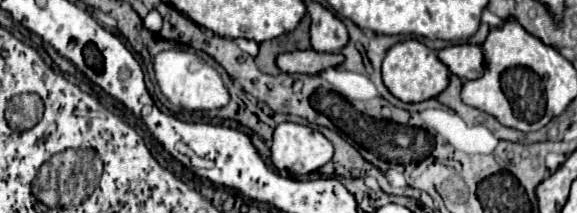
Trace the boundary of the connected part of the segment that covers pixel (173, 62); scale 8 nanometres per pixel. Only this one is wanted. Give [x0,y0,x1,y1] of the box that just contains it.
[154,49,230,111]

